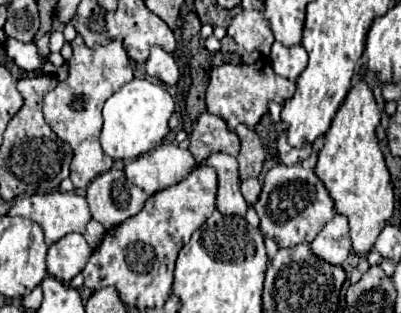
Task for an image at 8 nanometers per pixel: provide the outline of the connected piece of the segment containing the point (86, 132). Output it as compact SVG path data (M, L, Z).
M78 34L70 42L70 46L74 50L72 58L68 60L70 74L62 84L58 84L52 92L44 96L44 118L50 124L50 128L72 146L74 158L70 164L70 180L76 188L86 188L96 176L108 172L114 162L110 156L104 154L100 146L102 104L134 78L134 70L120 42L88 48L84 44L84 38Z

